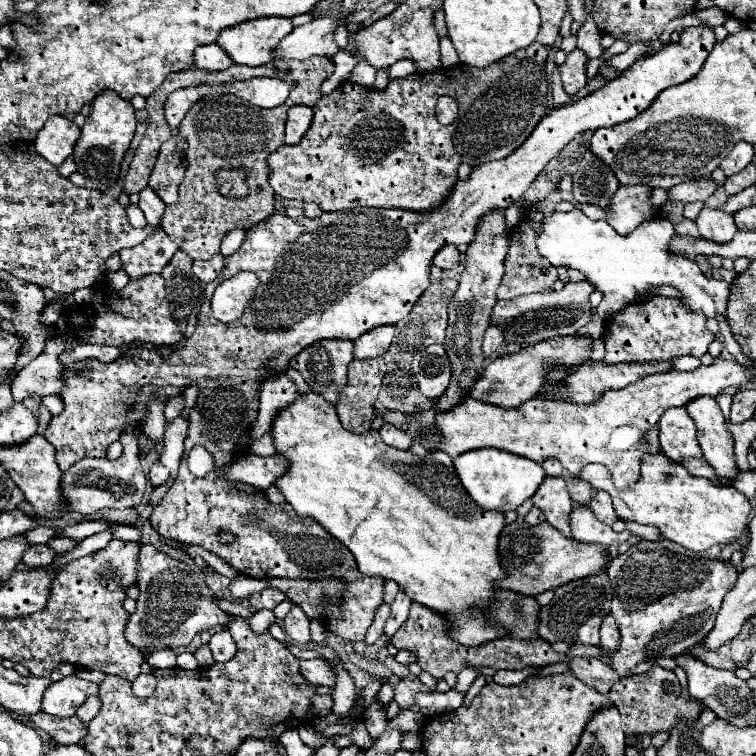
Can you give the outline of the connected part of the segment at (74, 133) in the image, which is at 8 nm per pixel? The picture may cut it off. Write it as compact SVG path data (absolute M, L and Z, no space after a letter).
M51 116L47 124L37 132L33 144L45 160L49 160L53 166L59 166L67 156L73 154L79 136L81 130L75 122L61 116Z

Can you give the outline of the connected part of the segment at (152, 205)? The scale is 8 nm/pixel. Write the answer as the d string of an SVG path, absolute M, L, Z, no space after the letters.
M143 188L143 190L141 190L139 208L143 210L143 214L145 214L145 218L147 218L147 226L157 228L157 226L161 224L161 216L163 216L165 204L163 204L157 196L153 196L151 188Z

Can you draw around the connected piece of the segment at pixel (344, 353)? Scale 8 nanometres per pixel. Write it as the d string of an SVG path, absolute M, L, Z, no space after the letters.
M323 340L299 352L299 356L291 360L291 368L303 376L311 392L323 396L335 406L347 384L347 366L351 360L353 342Z

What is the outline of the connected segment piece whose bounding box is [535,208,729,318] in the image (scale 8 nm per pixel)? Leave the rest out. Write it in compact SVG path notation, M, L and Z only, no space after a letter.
M575 208L571 212L553 212L551 216L545 216L541 220L541 232L535 240L539 254L551 262L553 266L563 266L563 268L575 268L585 274L585 278L599 290L603 292L603 300L597 306L597 314L603 318L611 318L619 308L625 308L625 304L639 302L645 294L649 294L653 288L661 284L671 284L683 292L683 304L687 304L695 312L703 312L707 318L715 318L719 314L725 314L727 300L729 300L729 284L723 280L709 278L699 270L699 266L693 260L685 260L683 256L671 256L667 250L667 242L671 240L671 222L665 218L655 218L647 220L641 226L637 226L629 236L619 236L607 222L603 220L589 220L581 208Z

